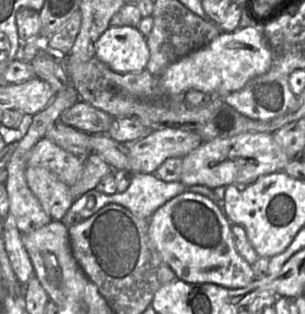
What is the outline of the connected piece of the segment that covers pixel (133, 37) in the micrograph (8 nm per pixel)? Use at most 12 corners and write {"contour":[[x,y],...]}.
{"contour":[[109,27],[96,57],[113,71],[139,73],[149,60],[137,27]]}

